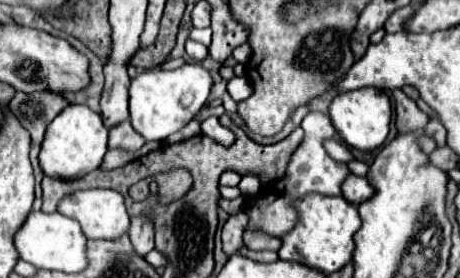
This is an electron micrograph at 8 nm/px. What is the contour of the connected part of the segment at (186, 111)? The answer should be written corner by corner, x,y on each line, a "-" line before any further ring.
185,63
175,71
163,71
161,67
147,69
131,79
129,85
129,121
131,127
145,141
165,141
171,133
185,127
209,97
211,75
197,63

